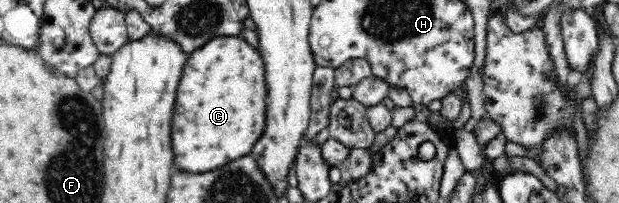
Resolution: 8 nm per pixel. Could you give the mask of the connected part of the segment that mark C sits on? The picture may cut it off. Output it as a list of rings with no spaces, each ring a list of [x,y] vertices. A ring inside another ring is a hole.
[[[220,36],[187,57],[183,77],[176,97],[173,125],[174,166],[193,173],[205,173],[227,161],[243,157],[253,151],[255,143],[263,137],[267,127],[266,65],[259,49],[251,47],[239,36]]]

